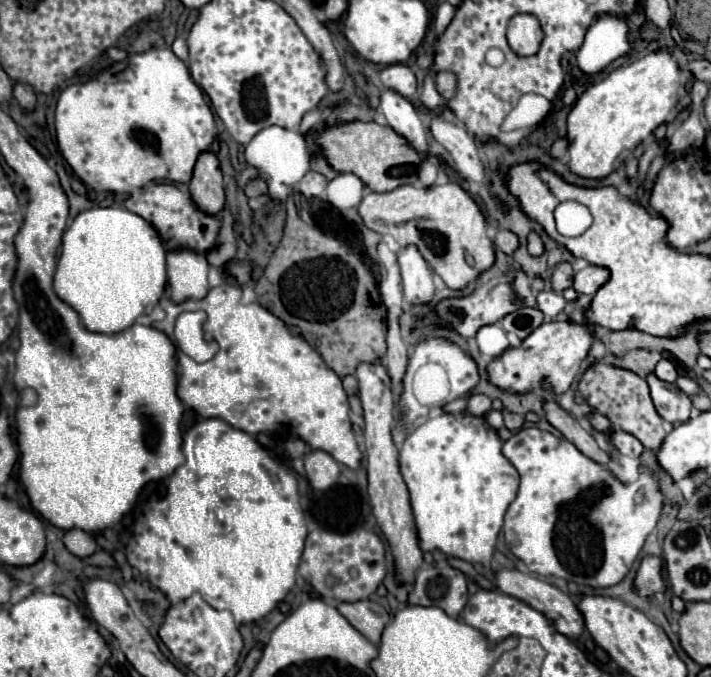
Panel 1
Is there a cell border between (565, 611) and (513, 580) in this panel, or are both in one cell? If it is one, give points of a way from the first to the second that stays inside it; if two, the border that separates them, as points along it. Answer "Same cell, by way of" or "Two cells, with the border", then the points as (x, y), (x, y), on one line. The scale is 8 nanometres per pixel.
Same cell, by way of (563, 599)

